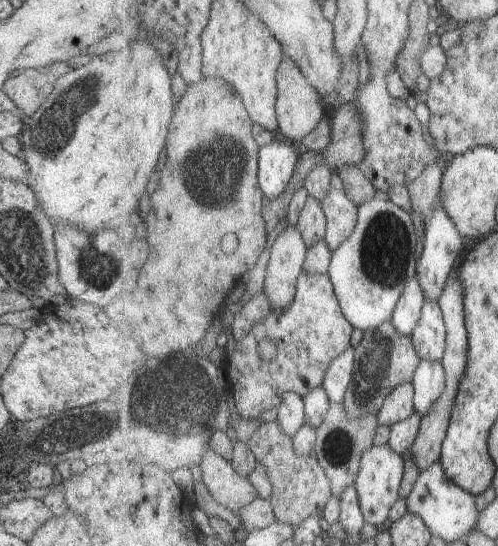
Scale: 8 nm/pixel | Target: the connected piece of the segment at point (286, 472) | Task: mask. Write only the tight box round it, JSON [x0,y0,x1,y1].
[249,420,335,525]

